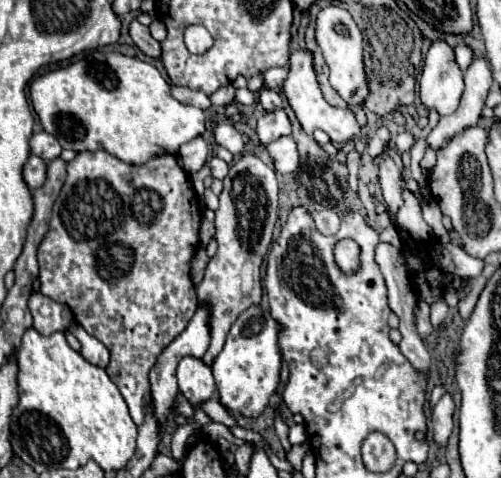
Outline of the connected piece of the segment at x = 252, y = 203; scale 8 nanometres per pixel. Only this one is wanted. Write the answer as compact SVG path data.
M240 155L230 167L220 193L220 207L216 211L216 241L218 251L206 267L206 275L198 285L198 299L210 309L210 347L202 361L210 367L220 353L236 317L250 305L260 303L260 267L268 253L272 231L278 221L278 181L270 167L256 155Z

